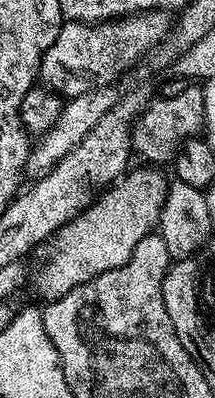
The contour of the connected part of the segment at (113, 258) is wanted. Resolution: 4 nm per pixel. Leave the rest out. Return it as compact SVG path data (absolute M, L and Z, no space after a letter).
M142 165L142 170L130 169L119 181L116 181L112 188L113 191L98 204L97 207L86 209L80 216L74 217L71 222L65 224L58 230L51 244L49 255L45 258L45 263L37 270L37 275L32 275L31 286L37 289L37 294L44 300L52 300L63 296L79 284L107 272L111 268L119 268L127 264L131 252L135 250L135 244L143 240L143 236L154 233L158 229L161 221L161 209L163 200L169 191L169 182L160 174L160 169L152 165Z

